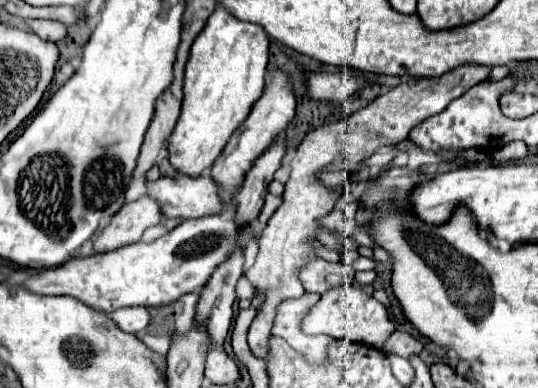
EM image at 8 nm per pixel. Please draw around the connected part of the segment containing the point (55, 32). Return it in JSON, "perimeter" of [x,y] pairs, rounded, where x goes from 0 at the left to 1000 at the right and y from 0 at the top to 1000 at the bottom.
{"perimeter":[[[52,52],[52,67],[78,103],[108,108],[108,103],[115,103],[123,93],[123,67],[115,57],[100,57],[100,52]]]}

